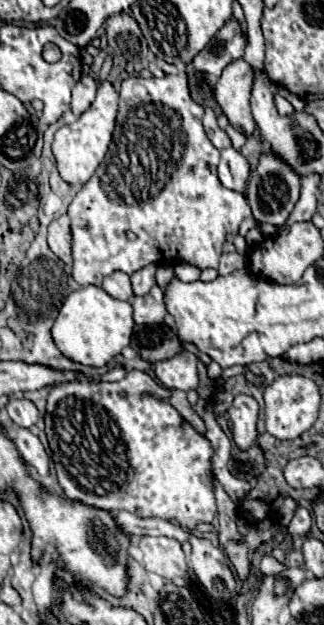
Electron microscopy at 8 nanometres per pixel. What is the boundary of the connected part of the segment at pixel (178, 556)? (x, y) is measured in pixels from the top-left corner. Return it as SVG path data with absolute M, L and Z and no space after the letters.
M143 537L139 547L143 551L143 567L147 571L153 571L169 581L187 575L189 567L179 541L169 537Z

